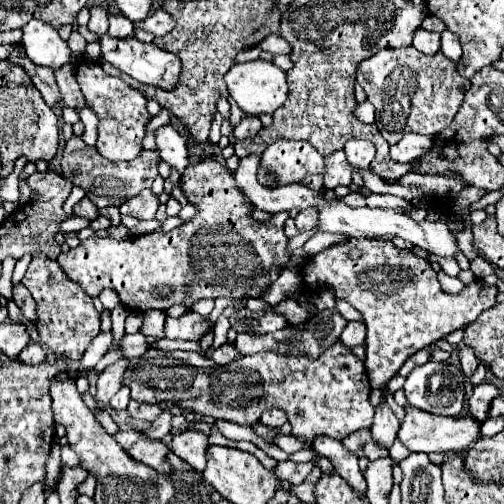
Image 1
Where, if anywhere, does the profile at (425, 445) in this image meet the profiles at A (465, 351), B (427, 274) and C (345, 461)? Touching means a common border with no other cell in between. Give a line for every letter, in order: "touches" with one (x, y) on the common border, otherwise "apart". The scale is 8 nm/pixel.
A: apart
B: apart
C: apart

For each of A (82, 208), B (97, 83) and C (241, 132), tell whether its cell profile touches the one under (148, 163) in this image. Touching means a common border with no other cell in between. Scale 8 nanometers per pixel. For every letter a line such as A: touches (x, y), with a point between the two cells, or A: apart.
A: touches (92, 203)
B: touches (114, 160)
C: apart

